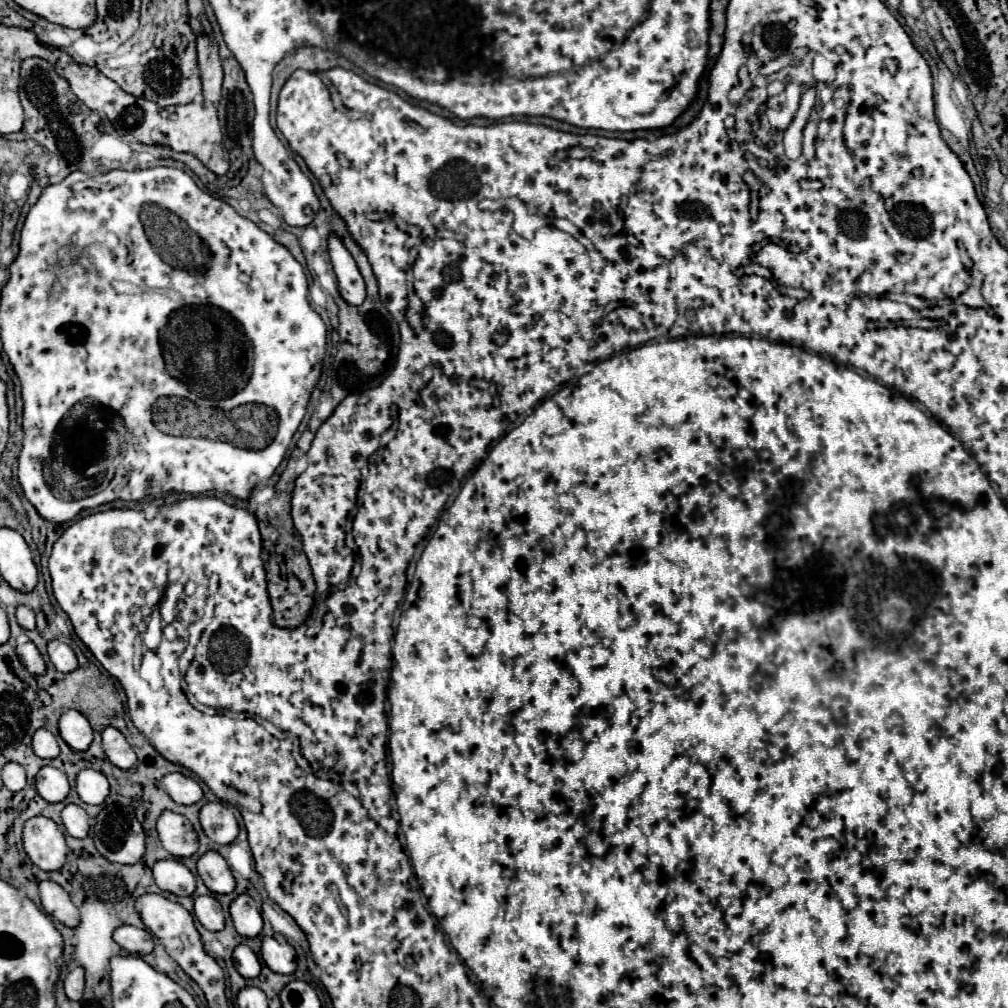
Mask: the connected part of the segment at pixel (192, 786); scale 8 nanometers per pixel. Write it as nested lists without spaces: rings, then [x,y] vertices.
[[[166,774],[162,778],[162,786],[168,792],[168,796],[178,804],[194,804],[202,798],[200,784],[184,774]]]

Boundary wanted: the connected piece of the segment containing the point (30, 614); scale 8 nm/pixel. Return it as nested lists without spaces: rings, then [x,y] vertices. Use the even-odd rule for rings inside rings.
[[[18,606],[16,608],[16,620],[22,628],[26,630],[32,630],[36,626],[36,620],[34,620],[34,610],[28,608],[28,606]]]

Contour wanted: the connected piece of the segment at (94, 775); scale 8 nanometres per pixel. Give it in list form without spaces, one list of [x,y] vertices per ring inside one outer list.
[[[84,768],[76,776],[76,792],[86,804],[102,804],[108,798],[110,788],[102,772],[94,768]]]

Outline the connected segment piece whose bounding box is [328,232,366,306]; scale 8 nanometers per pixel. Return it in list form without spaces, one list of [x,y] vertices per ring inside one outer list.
[[[330,232],[328,236],[328,256],[332,260],[334,272],[338,276],[338,286],[340,294],[346,302],[350,304],[362,304],[366,298],[366,286],[362,280],[362,274],[358,272],[358,266],[350,252],[346,250],[344,242],[336,232]]]

